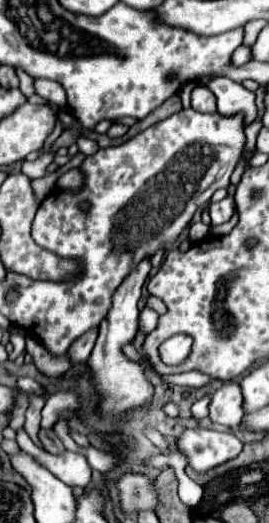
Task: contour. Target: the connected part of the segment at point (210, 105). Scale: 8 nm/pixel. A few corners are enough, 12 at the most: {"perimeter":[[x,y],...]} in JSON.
{"perimeter":[[208,87],[192,91],[192,109],[216,113],[216,97]]}

